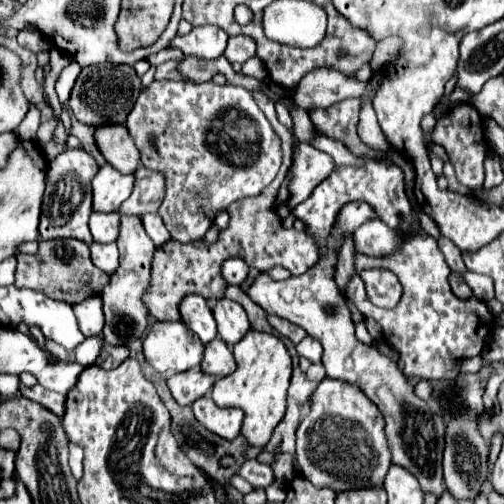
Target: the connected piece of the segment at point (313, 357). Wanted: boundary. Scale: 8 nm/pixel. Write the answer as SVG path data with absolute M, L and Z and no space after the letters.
M309 335L297 345L297 353L301 355L301 357L307 357L309 361L313 361L313 363L321 363L321 353L323 351L323 347L321 347L321 343L317 341L317 339L311 339Z

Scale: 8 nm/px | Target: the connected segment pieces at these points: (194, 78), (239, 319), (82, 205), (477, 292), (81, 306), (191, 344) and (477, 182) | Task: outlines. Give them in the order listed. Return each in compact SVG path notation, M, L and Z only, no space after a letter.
M185 55L185 57L179 61L177 71L179 71L179 75L181 75L183 79L187 79L187 81L191 81L191 83L211 81L211 77L213 77L215 73L223 73L229 83L235 83L235 79L237 79L237 73L233 71L231 63L229 63L225 57L207 61L207 59L195 59L195 55Z
M231 299L217 301L217 305L213 309L213 317L217 321L217 331L219 331L221 339L229 347L233 347L239 339L243 339L243 335L251 329L245 309Z
M65 149L61 155L57 155L49 163L47 171L47 189L43 197L43 211L41 211L41 223L39 223L39 235L41 239L57 239L57 237L73 237L87 245L93 243L93 237L89 233L89 215L93 211L91 201L91 179L97 173L95 159L81 149Z
M465 271L461 273L461 277L471 287L473 294L484 302L488 303L494 298L494 283L490 277Z
M89 297L77 305L73 305L75 317L79 321L79 331L83 331L85 337L101 335L103 329L103 309L101 309L101 297Z
M157 321L143 341L143 355L155 371L171 377L199 367L203 359L203 343L199 343L181 321Z
M461 103L461 105L453 107L443 119L439 119L435 125L435 131L433 131L433 141L445 147L449 161L453 163L453 167L457 171L457 179L473 191L483 185L483 161L485 161L485 153L487 153L487 143L483 139L481 127L483 127L481 115L475 111L475 107Z

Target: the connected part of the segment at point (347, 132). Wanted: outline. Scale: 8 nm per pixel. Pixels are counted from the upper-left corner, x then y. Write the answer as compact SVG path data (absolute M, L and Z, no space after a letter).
M349 98L325 109L309 109L309 117L317 129L345 143L359 157L365 157L365 155L369 157L371 147L367 147L357 135L359 109L361 109L361 99Z

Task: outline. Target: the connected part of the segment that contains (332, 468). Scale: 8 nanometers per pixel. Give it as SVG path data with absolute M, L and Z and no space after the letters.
M329 377L323 379L311 397L309 415L299 423L295 459L301 467L301 473L315 487L331 487L337 493L359 487L383 487L383 479L391 467L391 449L387 443L381 411L367 399L367 395L363 395L363 391L359 391L359 387Z

